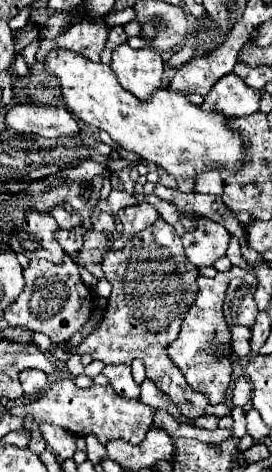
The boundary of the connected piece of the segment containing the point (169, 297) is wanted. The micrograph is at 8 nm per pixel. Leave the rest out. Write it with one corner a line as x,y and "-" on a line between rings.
158,218
152,226
148,226
146,230
142,230
140,234
136,234
122,250
114,250
112,254
106,254
104,262
102,262
102,270
106,280
112,284
112,294
108,298
108,306
104,310
104,320
100,324
100,328
90,334
78,348
66,350
70,354
90,354
94,360
100,360
104,364
132,364
134,358
140,358
146,366
146,376
148,380
152,380
156,384
156,388
160,392
164,392
180,410
180,414
188,420
196,420
200,416
206,414
206,406
210,404
210,400
196,392
192,386
188,386
188,382
184,380
184,374
180,372
180,368
170,360
166,348
178,338
180,326
182,326
182,318
188,312
188,306
192,306
194,298
196,298
196,278
198,278
198,270
196,266
192,266
184,254
182,248
182,240
176,234
174,226
170,226
168,222
164,222
162,218

